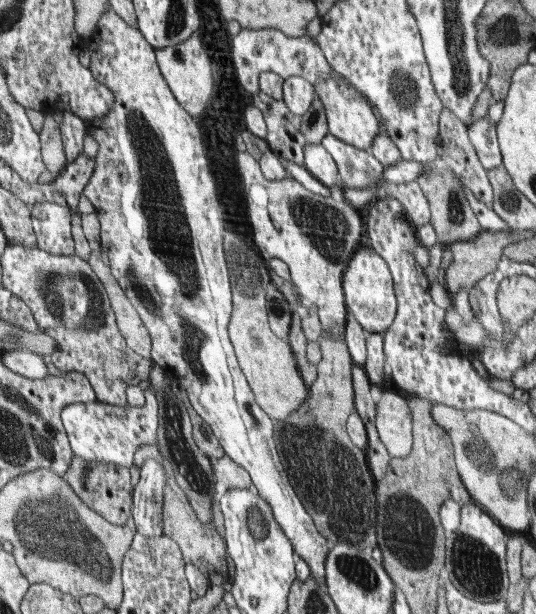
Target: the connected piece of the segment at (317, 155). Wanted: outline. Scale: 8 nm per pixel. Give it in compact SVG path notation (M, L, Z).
M308 144L304 146L303 167L322 185L331 188L337 184L340 171L337 163L325 146L320 144Z

